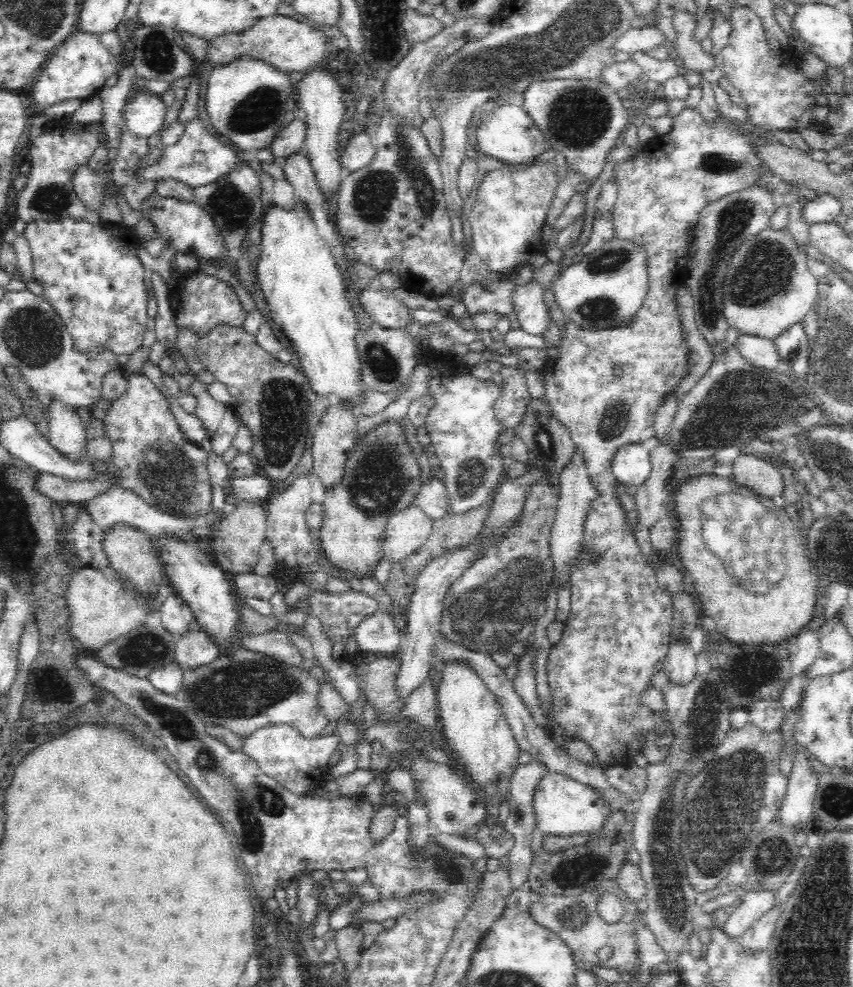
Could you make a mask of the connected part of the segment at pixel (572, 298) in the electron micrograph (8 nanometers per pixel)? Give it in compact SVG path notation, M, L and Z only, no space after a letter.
M612 239L580 262L570 264L552 284L555 302L565 318L582 329L598 330L627 323L648 294L646 253L628 241Z

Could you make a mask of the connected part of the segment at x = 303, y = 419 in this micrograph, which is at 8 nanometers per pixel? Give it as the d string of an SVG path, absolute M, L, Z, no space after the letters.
M220 324L208 334L199 337L196 344L196 358L202 361L203 370L210 372L214 380L227 386L230 393L228 407L242 417L242 422L252 435L250 454L262 474L274 482L288 478L304 454L307 426L309 425L309 402L305 395L304 383L307 378L292 365L286 365L268 355L243 328Z

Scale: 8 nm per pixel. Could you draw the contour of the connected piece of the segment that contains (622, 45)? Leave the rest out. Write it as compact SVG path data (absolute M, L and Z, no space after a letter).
M657 25L655 26L647 26L641 28L628 29L621 37L618 37L613 44L613 52L628 52L628 54L632 54L635 52L643 52L646 53L649 50L652 50L654 47L660 45L661 43L666 42L668 46L668 50L671 55L676 53L676 49L673 49L670 46L670 43L665 40L664 35L660 32Z

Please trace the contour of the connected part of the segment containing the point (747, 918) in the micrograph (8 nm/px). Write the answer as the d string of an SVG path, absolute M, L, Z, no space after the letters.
M764 889L748 891L742 896L742 900L737 903L737 907L722 926L724 934L728 938L740 938L741 934L752 927L752 923L756 922L765 912L771 909L776 900L778 890Z

